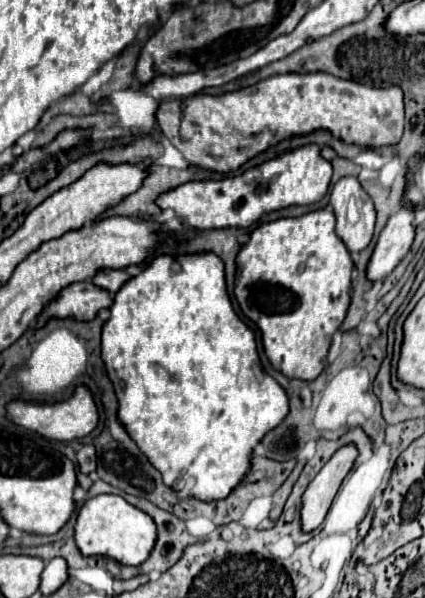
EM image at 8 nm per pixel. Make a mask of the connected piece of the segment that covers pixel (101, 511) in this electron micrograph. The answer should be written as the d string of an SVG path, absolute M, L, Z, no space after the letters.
M121 495L91 497L77 515L75 543L83 555L111 557L123 565L141 565L149 559L157 541L157 525L145 511L127 503Z

